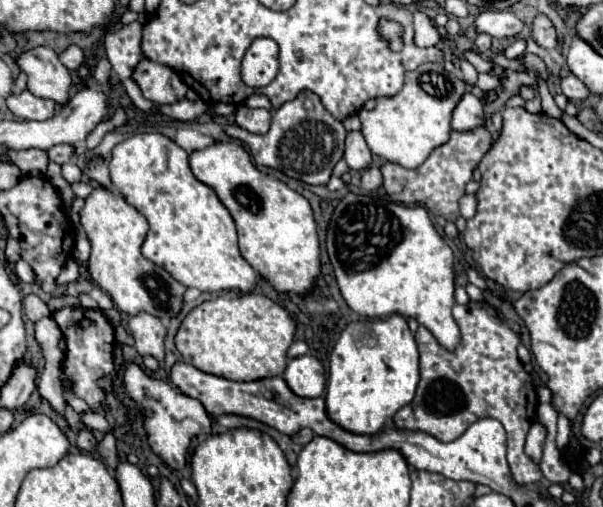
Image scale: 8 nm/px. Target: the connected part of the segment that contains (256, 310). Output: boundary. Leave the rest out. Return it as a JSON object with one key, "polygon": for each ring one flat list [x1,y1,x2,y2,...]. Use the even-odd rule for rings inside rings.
{"polygon":[[256,293,231,298,218,295,194,307,182,321,174,343,182,359,204,373,232,381,256,381,280,375,286,369,286,351,294,341,294,321,288,311]]}

